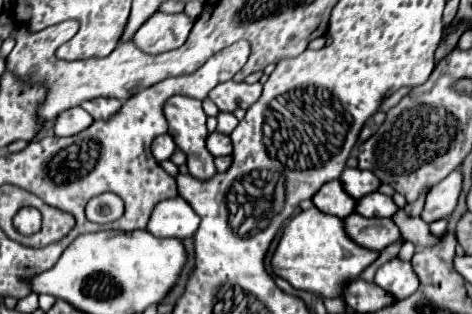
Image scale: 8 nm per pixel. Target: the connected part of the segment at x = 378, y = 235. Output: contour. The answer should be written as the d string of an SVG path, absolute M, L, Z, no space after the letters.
M350 214L344 218L346 234L358 242L358 246L366 246L370 250L382 252L386 246L400 240L398 226L390 218L364 218L360 214Z

